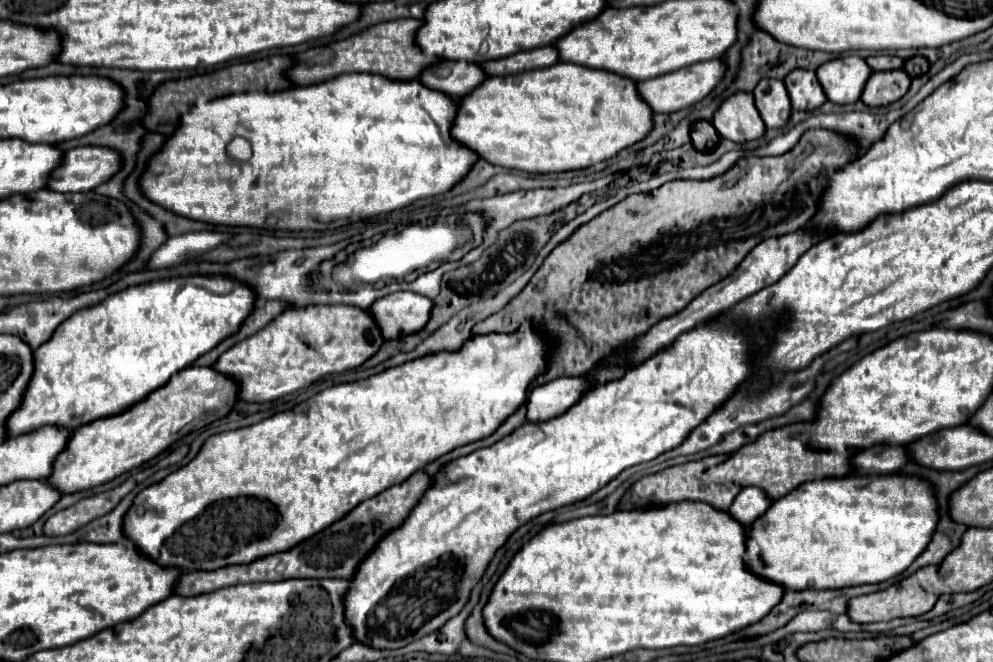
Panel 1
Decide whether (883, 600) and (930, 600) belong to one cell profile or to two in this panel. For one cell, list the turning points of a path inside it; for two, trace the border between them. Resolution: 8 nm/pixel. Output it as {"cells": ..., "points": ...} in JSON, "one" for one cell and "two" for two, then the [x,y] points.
{"cells":"one","points":[[906,600]]}

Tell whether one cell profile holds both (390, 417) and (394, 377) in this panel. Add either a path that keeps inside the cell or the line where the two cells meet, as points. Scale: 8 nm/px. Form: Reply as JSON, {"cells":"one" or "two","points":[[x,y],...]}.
{"cells":"one","points":[[389,395]]}

